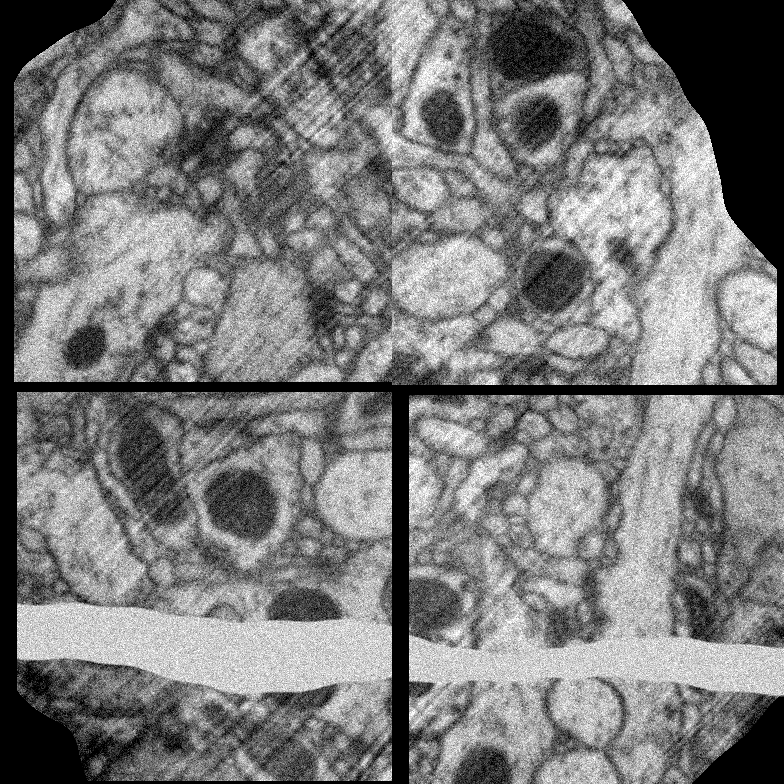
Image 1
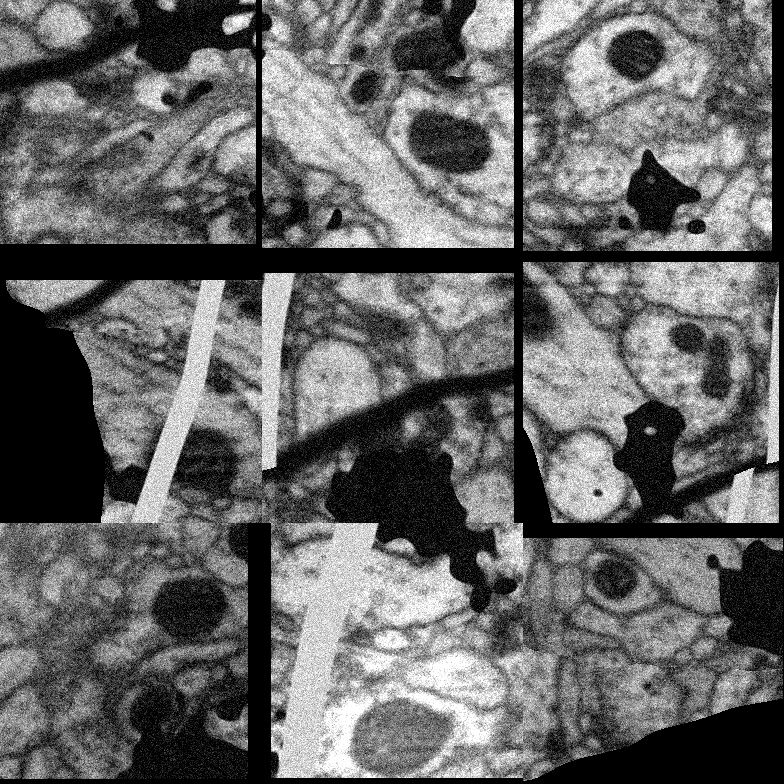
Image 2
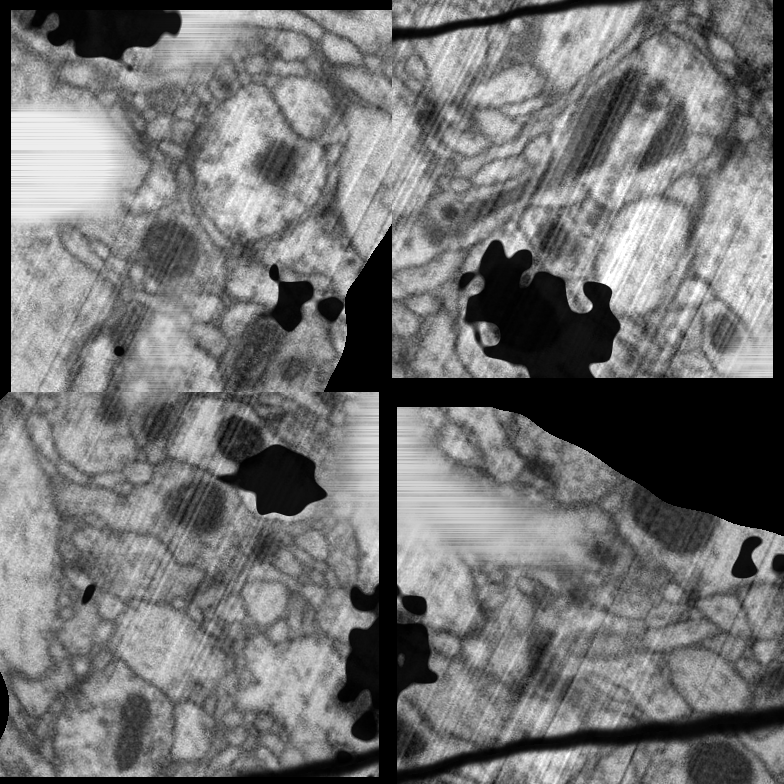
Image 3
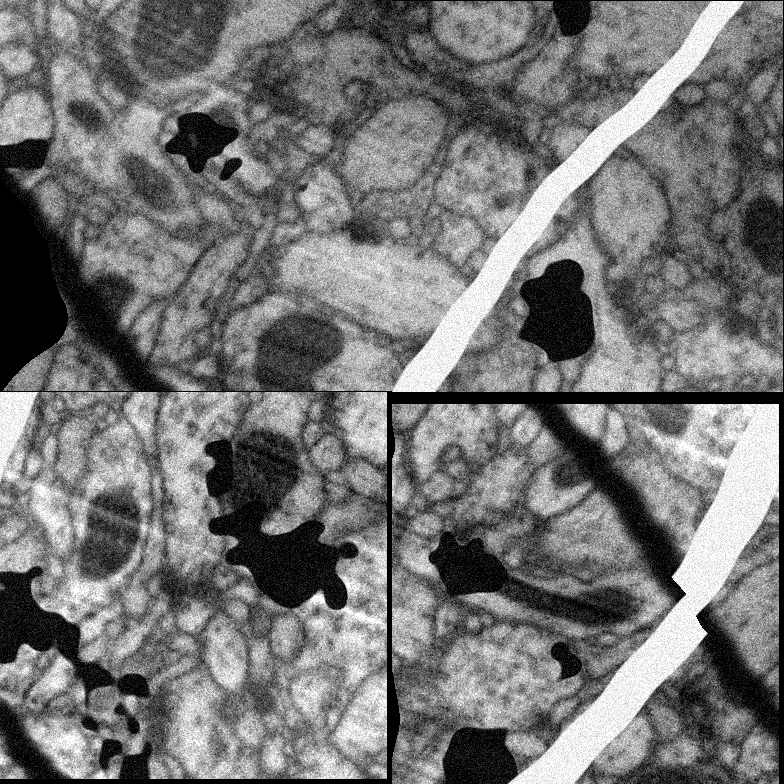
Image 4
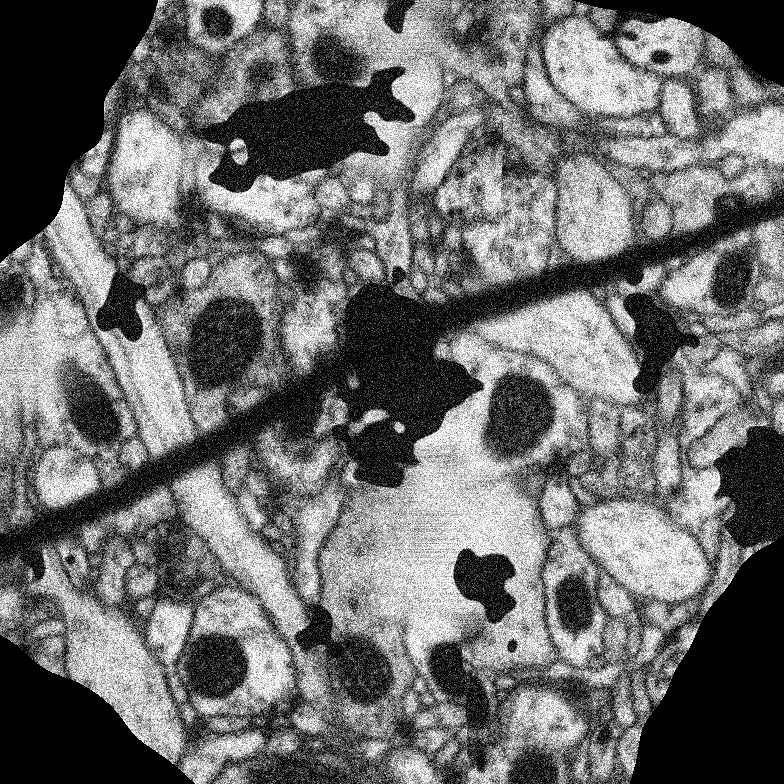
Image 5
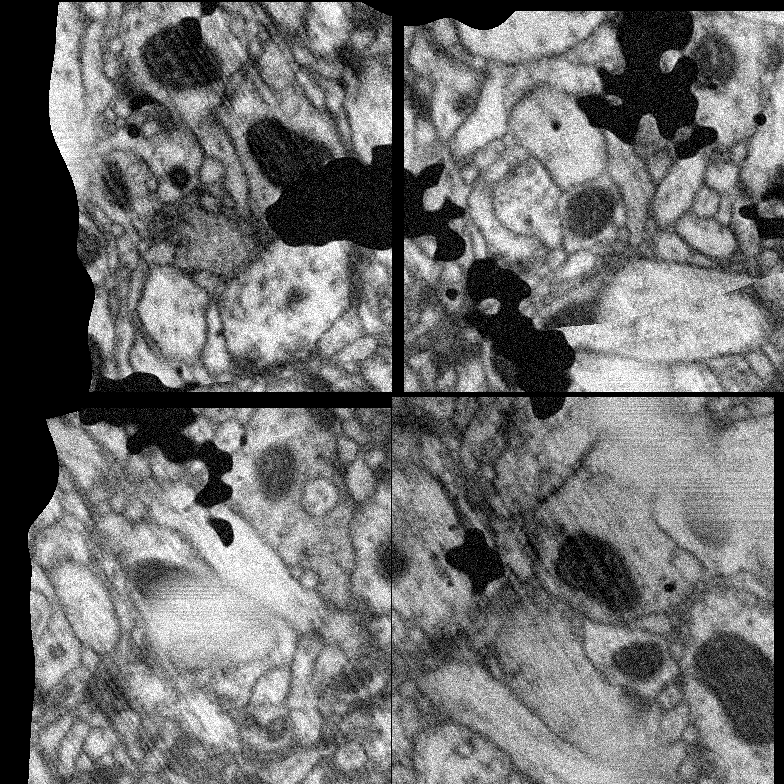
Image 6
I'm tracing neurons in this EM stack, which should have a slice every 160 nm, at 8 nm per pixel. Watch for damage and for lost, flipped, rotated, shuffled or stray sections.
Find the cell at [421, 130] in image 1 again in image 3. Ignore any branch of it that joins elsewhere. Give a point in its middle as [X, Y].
[726, 343]

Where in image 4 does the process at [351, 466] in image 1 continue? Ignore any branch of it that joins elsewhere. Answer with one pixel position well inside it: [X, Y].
[400, 289]

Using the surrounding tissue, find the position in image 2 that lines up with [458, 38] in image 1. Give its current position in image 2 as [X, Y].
[694, 625]

